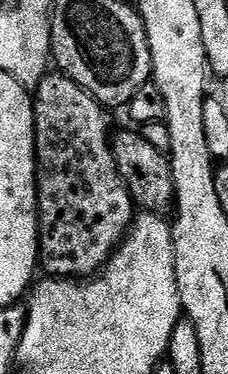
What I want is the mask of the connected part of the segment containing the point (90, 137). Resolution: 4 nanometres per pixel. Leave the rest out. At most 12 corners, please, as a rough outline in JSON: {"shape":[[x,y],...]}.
{"shape":[[33,91],[39,267],[102,272],[137,208],[108,108]]}

